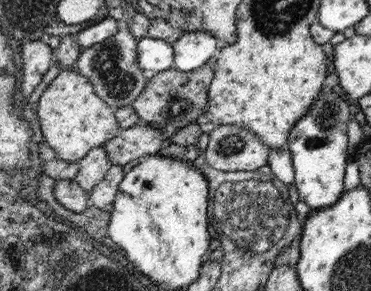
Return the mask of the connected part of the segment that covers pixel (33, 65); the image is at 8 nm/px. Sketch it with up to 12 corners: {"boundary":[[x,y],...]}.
{"boundary":[[39,39],[21,47],[23,96],[39,84],[53,60]]}

